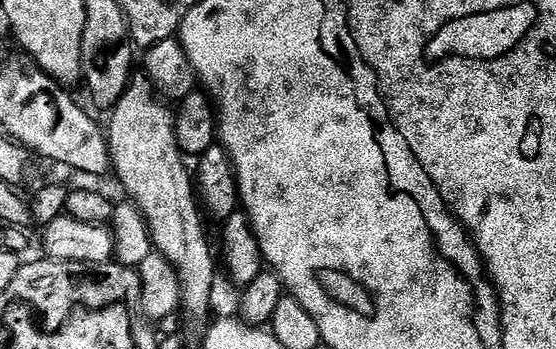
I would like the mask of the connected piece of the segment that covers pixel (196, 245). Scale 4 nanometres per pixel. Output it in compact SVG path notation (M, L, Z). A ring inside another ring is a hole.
M138 75L130 82L130 86L124 91L124 95L120 99L120 103L116 103L110 117L110 129L108 125L108 140L110 142L110 164L112 166L113 176L118 176L120 184L126 188L125 196L133 201L138 209L144 215L144 219L148 223L148 231L150 232L150 243L153 252L159 253L164 259L168 261L172 268L178 273L179 283L182 285L182 300L181 308L186 311L190 317L206 317L210 313L210 300L214 297L214 257L216 261L216 253L210 250L210 241L206 238L206 225L202 222L204 218L203 210L200 208L200 202L196 196L196 185L192 180L192 173L186 170L188 164L187 158L184 156L182 149L178 145L178 140L174 134L174 113L171 110L166 110L167 106L163 104L157 93L154 92L154 84L151 83L149 77L145 75Z

